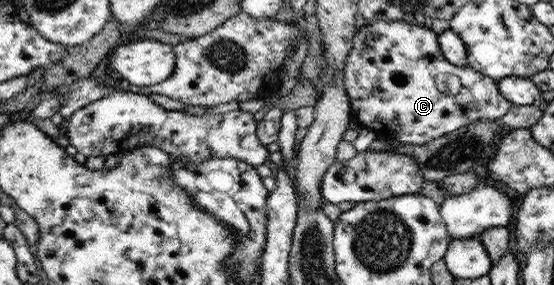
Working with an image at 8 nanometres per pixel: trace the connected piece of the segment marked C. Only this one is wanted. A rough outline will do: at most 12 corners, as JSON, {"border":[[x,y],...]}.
{"border":[[429,24],[358,28],[353,123],[424,145],[514,102]]}

